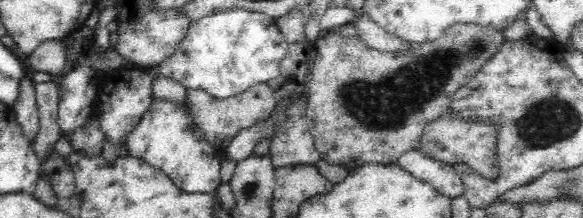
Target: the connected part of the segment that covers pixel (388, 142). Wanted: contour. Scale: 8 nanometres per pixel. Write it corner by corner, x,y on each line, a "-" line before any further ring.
453,25
441,38
437,38
431,42
413,44
409,51
402,51
399,54
369,48
363,40
351,32
345,35
323,34
317,40
311,41
306,50
309,55
308,81
306,83
309,90
307,93
308,105
306,106
306,114
310,121
310,132
315,141
317,152
321,154
322,159
327,163
338,163
339,165
343,165
348,171
353,169
353,167
358,168
365,164
381,164
382,166
386,166
387,164
397,162
397,159
401,158
405,153
421,145
421,136
424,134
425,126
450,112
450,102
455,93
457,93
457,90
468,85
469,81
472,81
476,77
479,69
483,68
483,65
501,48
502,44
504,44
502,30
498,30
493,26
477,25

